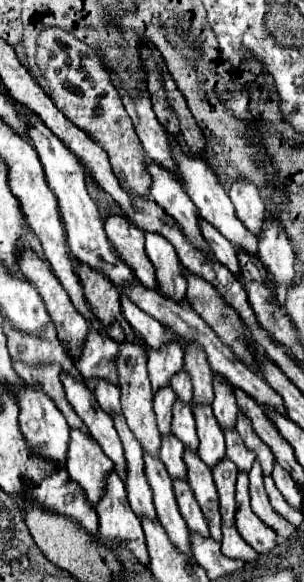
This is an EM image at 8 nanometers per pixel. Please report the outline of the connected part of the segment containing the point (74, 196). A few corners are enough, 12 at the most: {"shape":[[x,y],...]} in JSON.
{"shape":[[24,117],[58,199],[68,249],[122,291],[136,277],[114,253],[76,155]]}

